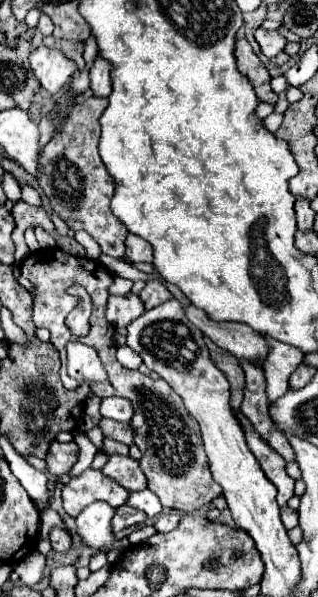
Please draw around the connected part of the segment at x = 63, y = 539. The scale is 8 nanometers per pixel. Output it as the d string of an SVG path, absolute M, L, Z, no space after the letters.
M52 529L50 543L52 543L52 551L56 551L56 553L66 553L72 547L70 535L66 531L62 531L62 529Z

